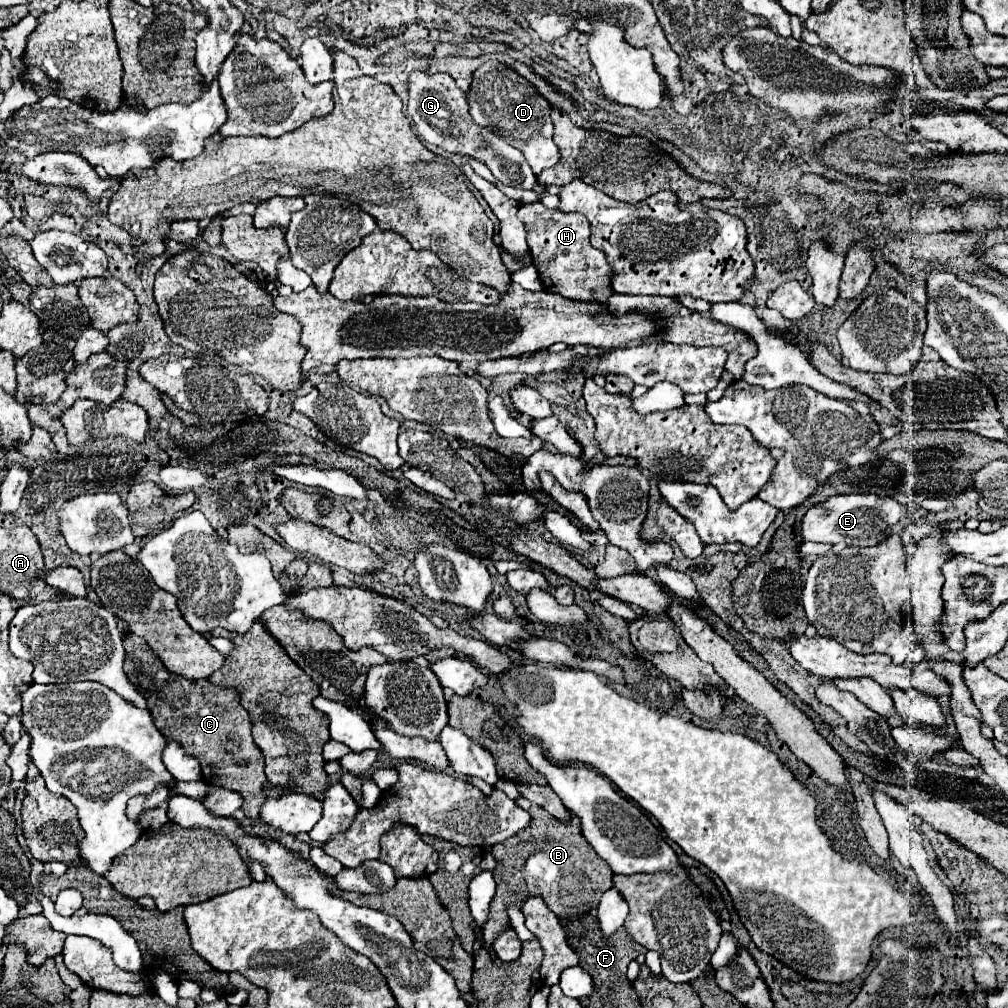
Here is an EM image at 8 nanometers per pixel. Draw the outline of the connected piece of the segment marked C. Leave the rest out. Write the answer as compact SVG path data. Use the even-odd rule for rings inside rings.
M126 634L124 636L124 652L126 652L124 672L126 672L128 680L136 686L136 690L146 698L156 728L166 738L174 738L174 740L182 742L182 748L186 750L186 754L200 762L202 780L206 784L222 786L226 790L238 792L244 798L244 804L242 804L244 816L256 820L262 802L266 802L266 796L264 796L264 790L262 790L262 784L266 782L264 756L262 756L260 748L254 744L254 740L252 740L250 716L240 706L238 692L234 688L216 686L208 678L204 678L204 680L186 680L186 678L180 678L178 674L170 674L166 670L166 666L162 664L162 660L158 658L158 654L154 654L154 650L146 644L146 640L136 636L136 634Z

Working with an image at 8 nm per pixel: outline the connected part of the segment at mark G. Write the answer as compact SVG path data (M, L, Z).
M416 70L416 72L412 72L408 86L410 86L408 114L410 114L412 122L416 124L416 130L422 136L422 140L426 140L446 152L480 160L482 164L486 164L490 168L490 172L496 176L496 180L502 182L504 186L530 190L536 184L536 176L532 174L524 154L520 150L512 148L498 134L490 132L488 128L478 126L472 120L472 116L468 112L470 106L450 74L440 72L440 74L430 76L422 70Z

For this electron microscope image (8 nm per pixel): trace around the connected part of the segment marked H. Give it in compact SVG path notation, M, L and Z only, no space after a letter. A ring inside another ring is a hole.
M542 202L522 204L518 218L524 222L528 234L528 246L532 262L540 270L544 290L562 294L568 300L582 302L606 302L614 290L610 286L612 270L602 250L590 246L590 226L582 214L564 214L562 210L550 210Z

